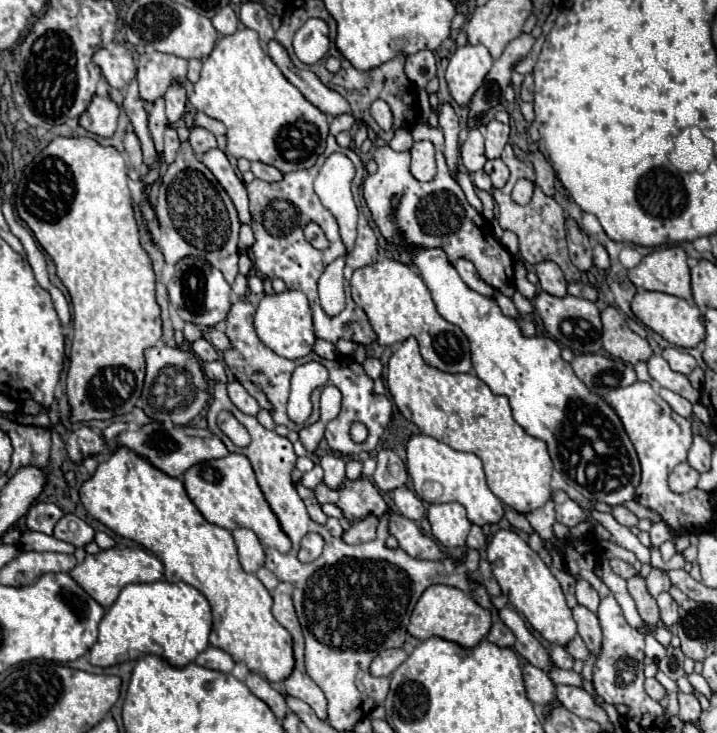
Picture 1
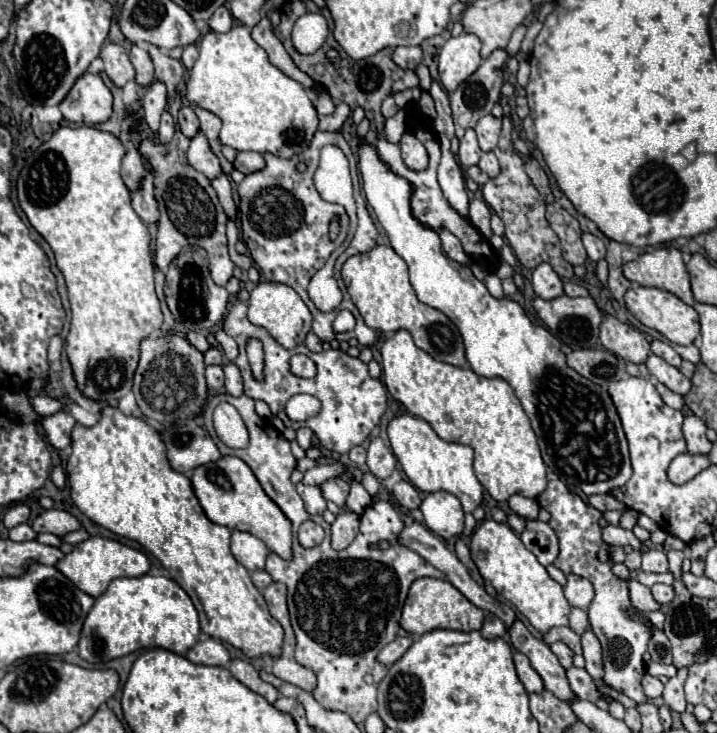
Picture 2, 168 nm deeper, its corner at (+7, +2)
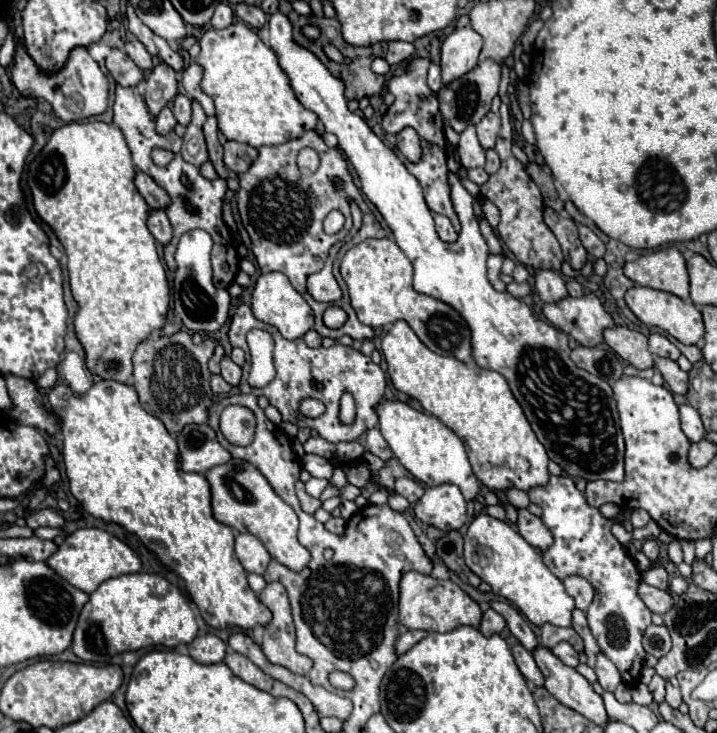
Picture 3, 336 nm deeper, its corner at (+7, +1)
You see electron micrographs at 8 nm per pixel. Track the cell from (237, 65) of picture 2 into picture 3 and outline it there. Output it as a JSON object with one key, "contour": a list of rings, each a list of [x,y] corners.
{"contour":[[[244,21],[232,23],[226,29],[208,29],[198,43],[202,49],[196,63],[204,69],[202,91],[214,101],[218,127],[226,139],[246,143],[258,149],[264,145],[282,145],[286,141],[298,139],[302,137],[302,133],[316,127],[318,117],[296,99],[290,79],[278,65],[276,53],[270,47],[266,47],[258,37],[258,33],[252,27],[248,27]]]}

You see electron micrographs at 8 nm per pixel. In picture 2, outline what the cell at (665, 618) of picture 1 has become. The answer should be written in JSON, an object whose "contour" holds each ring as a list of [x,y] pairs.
{"contour":[[[654,584],[652,586],[652,594],[660,604],[668,604],[674,598],[674,588],[666,586],[666,584]]]}

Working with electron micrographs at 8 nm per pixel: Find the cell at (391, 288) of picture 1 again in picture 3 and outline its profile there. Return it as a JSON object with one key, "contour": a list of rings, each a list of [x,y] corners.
{"contour":[[[366,239],[348,251],[340,265],[352,307],[364,325],[376,329],[402,319],[430,351],[456,357],[470,367],[474,365],[468,325],[450,305],[428,295],[420,295],[412,289],[412,263],[392,239]]]}

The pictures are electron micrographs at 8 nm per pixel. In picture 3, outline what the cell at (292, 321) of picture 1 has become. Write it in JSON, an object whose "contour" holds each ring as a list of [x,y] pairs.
{"contour":[[[278,271],[264,273],[258,277],[254,285],[254,293],[252,293],[252,313],[254,317],[258,317],[258,321],[274,325],[282,333],[282,337],[286,337],[288,341],[304,337],[304,333],[310,331],[314,325],[314,313],[310,305],[304,301],[304,297],[296,289],[292,289],[288,277]]]}

